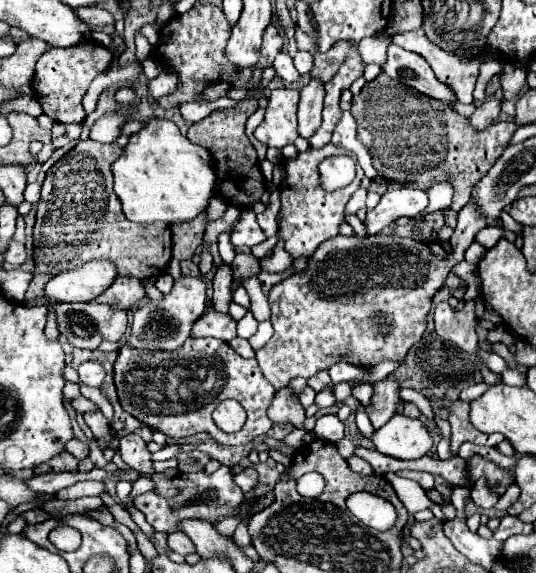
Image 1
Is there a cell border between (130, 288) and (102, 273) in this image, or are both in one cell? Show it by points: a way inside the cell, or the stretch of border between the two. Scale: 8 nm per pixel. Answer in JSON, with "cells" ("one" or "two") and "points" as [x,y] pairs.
{"cells":"two","points":[[88,302],[97,299],[97,297],[100,297],[115,282],[115,279],[118,276]]}

